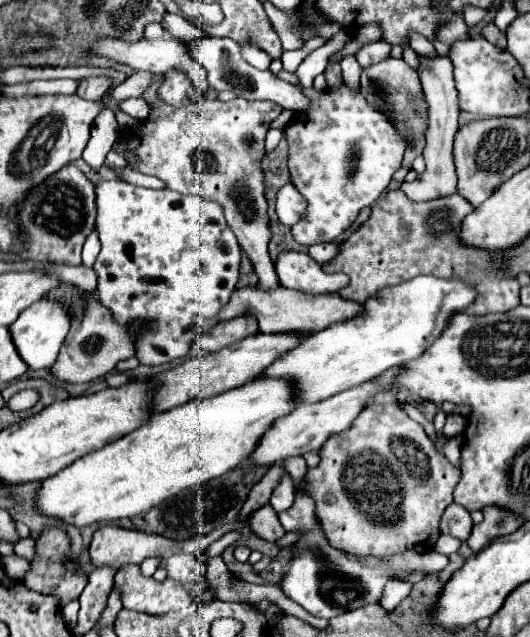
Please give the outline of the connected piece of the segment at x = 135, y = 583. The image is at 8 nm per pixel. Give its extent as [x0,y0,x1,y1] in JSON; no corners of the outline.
[114,565,182,615]

